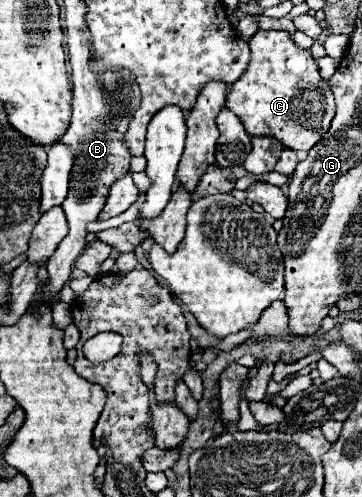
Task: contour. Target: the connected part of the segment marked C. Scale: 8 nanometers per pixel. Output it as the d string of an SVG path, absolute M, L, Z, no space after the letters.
M260 30L248 44L252 60L226 96L228 110L240 118L250 136L270 136L280 140L284 148L308 152L328 132L336 112L330 84L320 78L310 50L298 48L288 32Z

